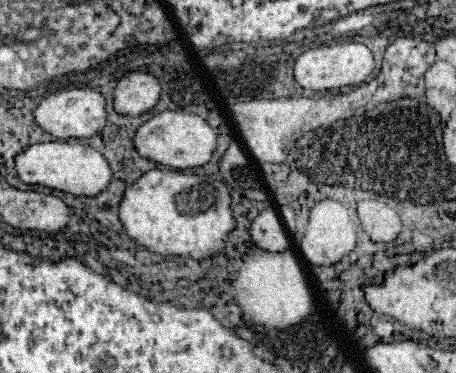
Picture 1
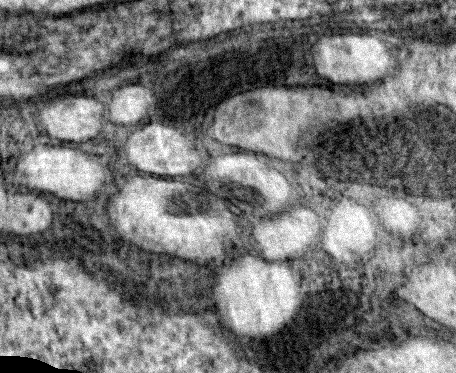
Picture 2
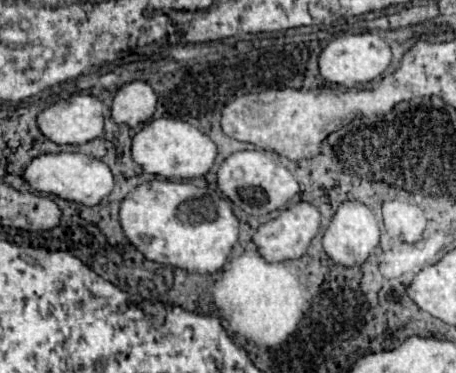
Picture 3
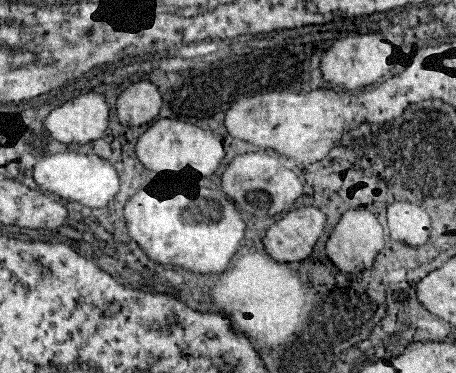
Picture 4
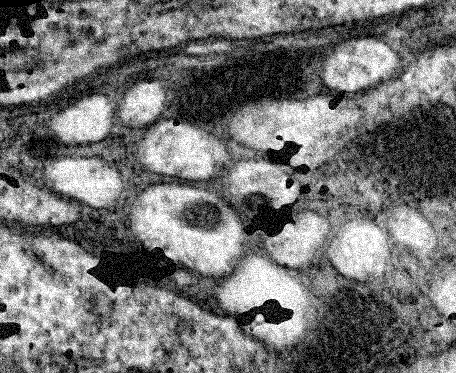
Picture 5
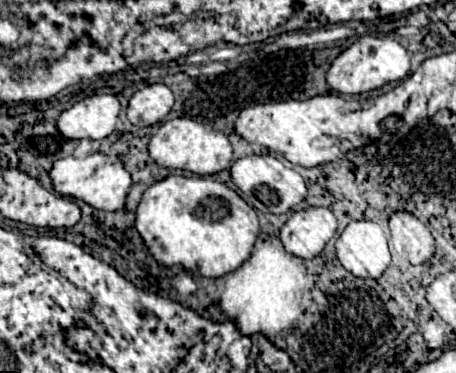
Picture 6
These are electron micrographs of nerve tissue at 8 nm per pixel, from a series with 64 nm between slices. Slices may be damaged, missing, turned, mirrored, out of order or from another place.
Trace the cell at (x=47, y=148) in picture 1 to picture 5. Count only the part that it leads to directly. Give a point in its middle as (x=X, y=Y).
(x=94, y=182)

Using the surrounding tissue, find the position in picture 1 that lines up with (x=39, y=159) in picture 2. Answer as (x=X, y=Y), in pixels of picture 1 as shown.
(x=46, y=157)

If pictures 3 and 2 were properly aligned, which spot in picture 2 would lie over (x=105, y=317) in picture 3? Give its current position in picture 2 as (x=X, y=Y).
(x=100, y=316)

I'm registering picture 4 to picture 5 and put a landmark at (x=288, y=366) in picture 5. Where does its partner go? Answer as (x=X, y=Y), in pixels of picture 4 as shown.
(x=281, y=361)

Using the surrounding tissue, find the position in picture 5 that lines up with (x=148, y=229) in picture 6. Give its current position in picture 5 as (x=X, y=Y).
(x=148, y=231)

